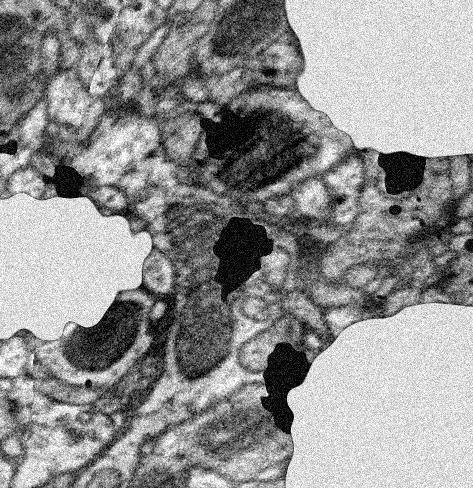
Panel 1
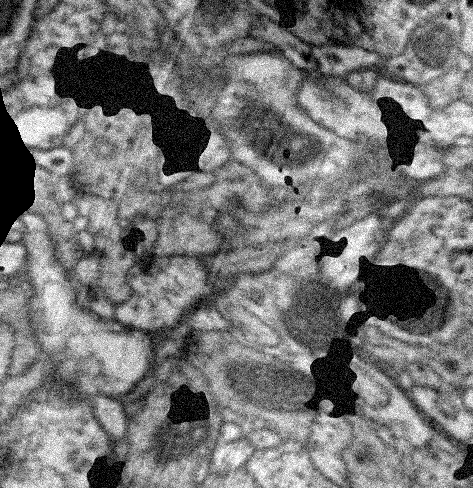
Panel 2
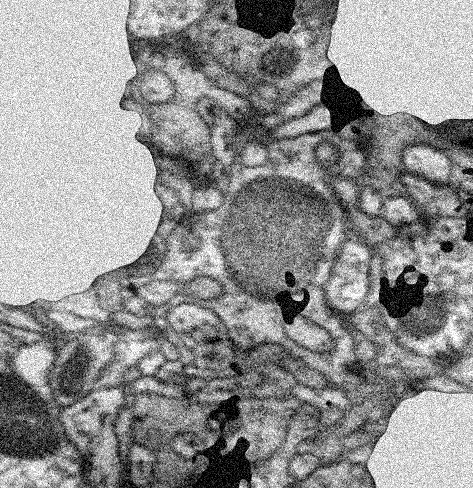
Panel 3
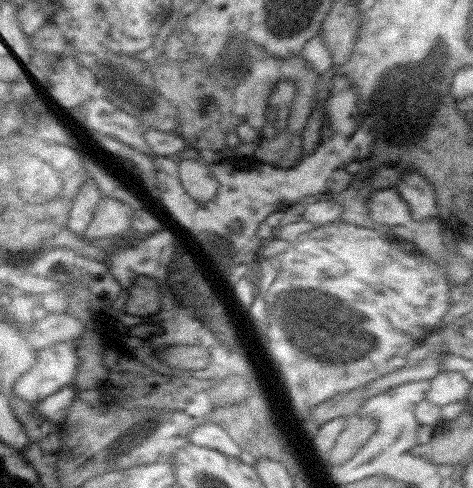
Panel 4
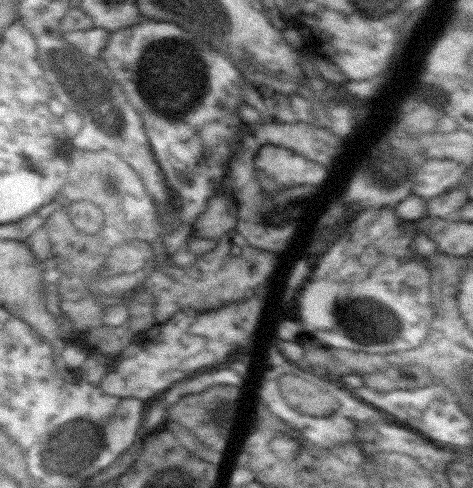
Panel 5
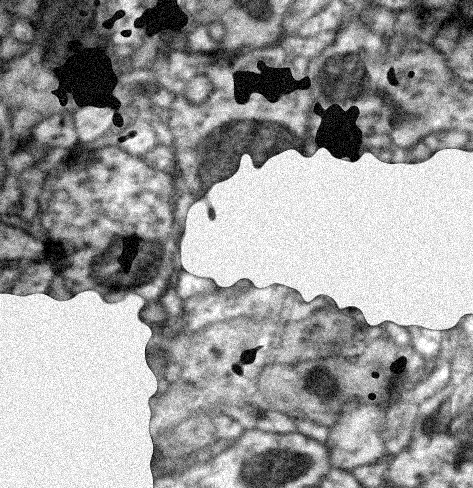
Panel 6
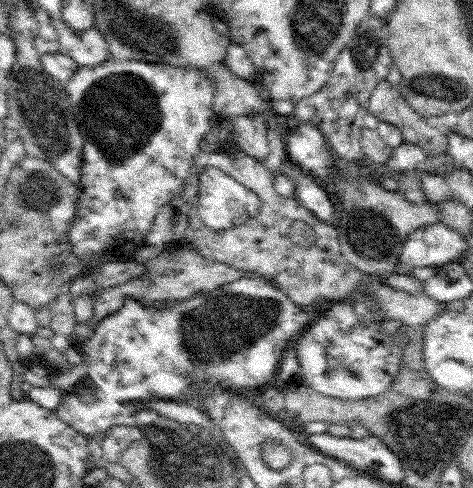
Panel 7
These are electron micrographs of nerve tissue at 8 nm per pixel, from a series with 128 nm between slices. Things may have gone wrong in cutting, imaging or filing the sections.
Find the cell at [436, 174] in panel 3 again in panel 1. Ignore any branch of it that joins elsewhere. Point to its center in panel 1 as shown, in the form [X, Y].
[25, 186]

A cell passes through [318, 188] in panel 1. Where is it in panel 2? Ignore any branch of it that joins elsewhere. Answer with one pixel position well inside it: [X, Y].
[211, 150]

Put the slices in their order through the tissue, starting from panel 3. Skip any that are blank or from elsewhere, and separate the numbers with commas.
3, 6, 4, 1, 2, 5, 7

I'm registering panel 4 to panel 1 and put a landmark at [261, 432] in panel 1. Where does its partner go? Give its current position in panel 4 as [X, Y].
[231, 404]

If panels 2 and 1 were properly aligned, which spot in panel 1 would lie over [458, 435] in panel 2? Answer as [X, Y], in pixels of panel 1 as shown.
[85, 448]

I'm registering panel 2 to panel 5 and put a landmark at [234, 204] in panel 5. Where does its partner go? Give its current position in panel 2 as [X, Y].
[251, 135]

